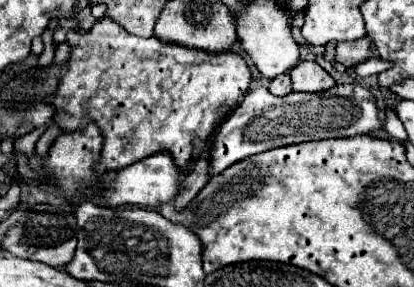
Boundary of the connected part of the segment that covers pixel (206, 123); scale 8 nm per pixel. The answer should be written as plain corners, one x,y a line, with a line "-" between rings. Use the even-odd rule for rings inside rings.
109,17
97,21
89,33
79,35
77,31
67,31
67,43
71,45
71,55
67,61
69,71
63,75
63,79
59,79
59,91
55,99
51,99
51,107
55,107
53,123
61,129
61,133
75,133
85,129
87,123
97,123
105,139
101,159
95,165
97,175
119,171
159,151
169,153
175,165
181,171
187,171
193,159
193,139
207,139
221,117
243,99
251,83
249,67
237,53
225,51
219,55
209,55
205,51
161,43
157,37
141,39
127,33

